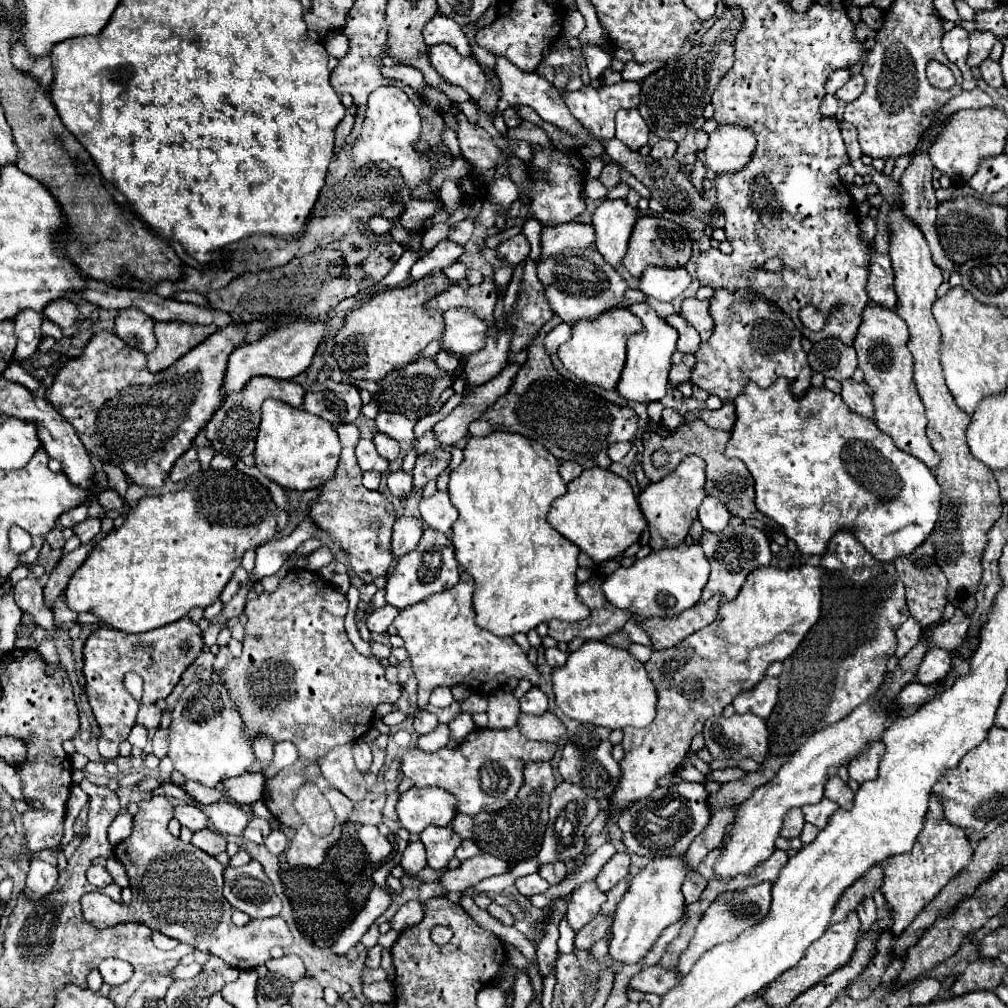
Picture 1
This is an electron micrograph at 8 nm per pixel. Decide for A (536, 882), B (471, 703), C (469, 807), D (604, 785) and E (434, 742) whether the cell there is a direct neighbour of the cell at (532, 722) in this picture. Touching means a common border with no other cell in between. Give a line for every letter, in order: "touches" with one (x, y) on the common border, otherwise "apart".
A: apart
B: apart
C: touches (534, 740)
D: touches (564, 725)
E: apart

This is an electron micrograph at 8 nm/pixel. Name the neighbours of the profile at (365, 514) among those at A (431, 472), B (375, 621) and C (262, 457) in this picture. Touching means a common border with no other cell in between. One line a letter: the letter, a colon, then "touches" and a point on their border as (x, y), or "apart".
A: apart
B: apart
C: touches (339, 456)

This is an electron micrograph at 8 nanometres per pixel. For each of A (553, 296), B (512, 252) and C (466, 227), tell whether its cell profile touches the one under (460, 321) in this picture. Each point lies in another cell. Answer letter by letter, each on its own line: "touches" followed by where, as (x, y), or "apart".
A: apart
B: apart
C: apart

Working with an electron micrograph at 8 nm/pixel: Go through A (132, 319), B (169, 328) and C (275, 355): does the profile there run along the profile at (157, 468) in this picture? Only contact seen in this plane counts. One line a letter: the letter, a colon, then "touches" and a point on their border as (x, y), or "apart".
A: touches (128, 343)
B: touches (179, 358)
C: touches (225, 371)

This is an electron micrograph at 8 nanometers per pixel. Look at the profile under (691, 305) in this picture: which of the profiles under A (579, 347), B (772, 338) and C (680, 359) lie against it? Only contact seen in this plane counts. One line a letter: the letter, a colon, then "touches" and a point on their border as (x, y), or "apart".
A: apart
B: touches (713, 322)
C: apart

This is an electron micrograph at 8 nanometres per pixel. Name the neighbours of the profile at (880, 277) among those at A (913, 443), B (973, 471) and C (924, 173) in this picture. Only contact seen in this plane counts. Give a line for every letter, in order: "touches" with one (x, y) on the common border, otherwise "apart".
A: touches (881, 305)
B: touches (893, 280)
C: apart

